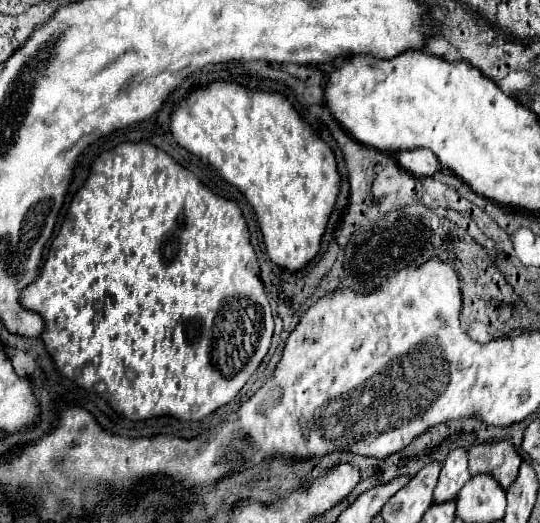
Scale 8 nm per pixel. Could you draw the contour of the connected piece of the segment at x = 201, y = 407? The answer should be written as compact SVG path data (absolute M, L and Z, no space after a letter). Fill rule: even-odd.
M121 143L95 159L89 179L75 193L71 207L63 219L63 225L51 243L49 255L41 267L39 277L31 285L27 285L27 291L23 291L21 305L43 317L45 329L41 333L41 339L49 355L53 357L57 369L75 385L85 389L103 383L107 389L105 399L111 409L131 421L165 415L177 417L181 421L201 421L215 409L227 405L241 391L241 387L247 383L247 379L255 373L255 369L267 355L273 337L273 315L265 287L259 279L259 263L251 245L251 233L241 207L229 199L215 195L209 187L201 185L201 181L189 169L179 165L163 149L157 149L149 143ZM95 301L103 301L105 309L95 311ZM127 369L135 371L133 379L127 377Z

